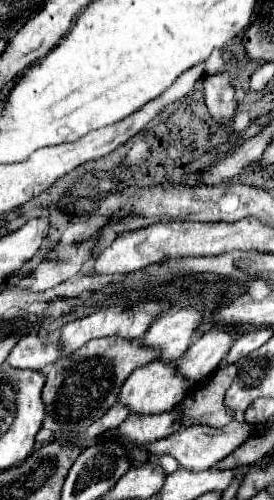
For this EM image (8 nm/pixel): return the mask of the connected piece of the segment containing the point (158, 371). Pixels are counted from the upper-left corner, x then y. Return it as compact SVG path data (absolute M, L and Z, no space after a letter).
M152 361L140 369L136 369L136 373L132 373L132 377L128 377L128 381L122 385L120 389L120 397L118 403L124 405L130 415L158 415L158 413L166 413L172 411L186 395L184 395L184 385L186 385L186 393L190 391L190 387L194 385L194 381L176 375L176 369L172 363L162 363L162 361Z

